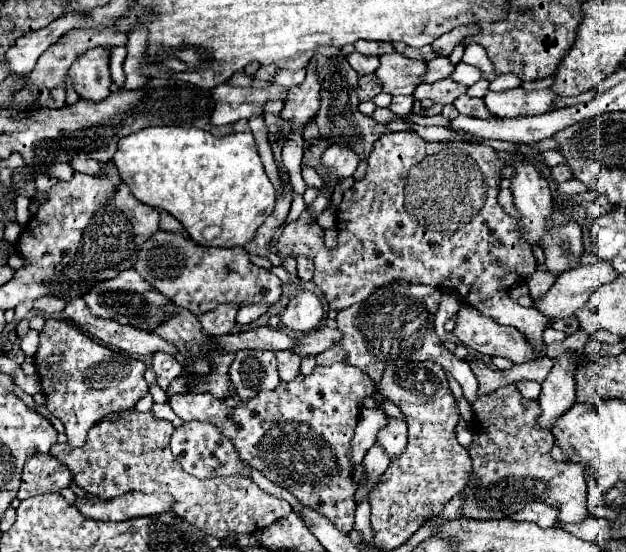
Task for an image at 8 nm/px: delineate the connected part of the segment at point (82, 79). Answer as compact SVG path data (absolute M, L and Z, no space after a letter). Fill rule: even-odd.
M96 46L80 54L68 70L76 92L82 98L104 100L110 94L110 50Z

